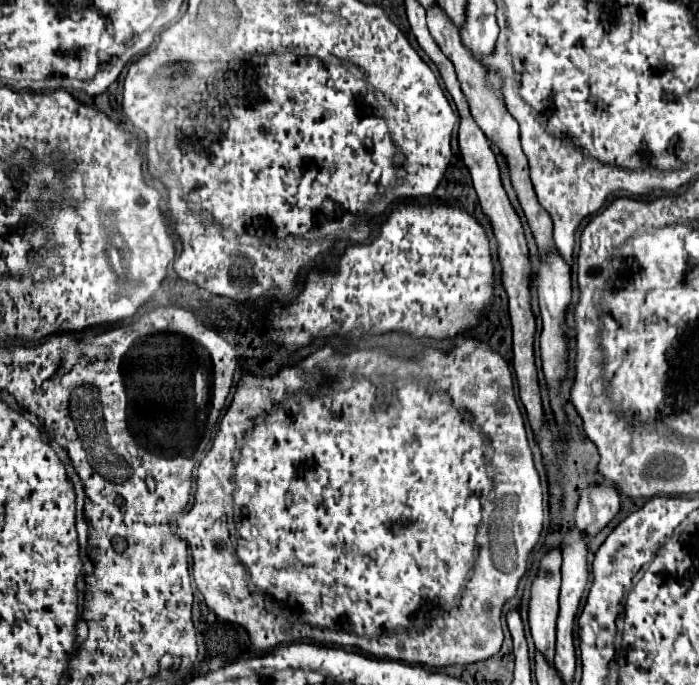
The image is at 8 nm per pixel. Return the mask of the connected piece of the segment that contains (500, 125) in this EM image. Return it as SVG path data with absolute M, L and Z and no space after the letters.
M434 6L432 10L426 12L426 18L428 18L428 30L432 34L432 38L436 40L436 44L440 46L440 50L444 52L444 56L454 64L456 68L456 76L458 76L458 82L462 86L462 92L468 100L468 106L470 106L470 112L476 120L476 124L482 128L482 132L500 148L500 152L506 156L506 162L510 166L510 178L512 178L512 184L516 188L516 194L518 194L518 200L520 200L520 206L528 218L528 224L532 228L532 234L538 242L540 248L550 248L554 246L554 240L552 240L552 224L550 224L550 216L546 214L546 210L538 204L536 200L536 194L534 194L534 188L532 188L532 182L530 182L530 176L528 176L528 160L520 148L520 134L518 134L518 122L510 116L510 112L504 108L504 104L490 92L490 88L486 86L486 80L484 80L484 68L480 64L476 64L476 60L470 56L470 52L462 46L460 42L460 34L456 32L456 28L450 24L450 20L444 16L444 12Z

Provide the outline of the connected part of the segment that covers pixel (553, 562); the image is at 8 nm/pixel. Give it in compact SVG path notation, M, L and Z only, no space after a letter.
M550 550L542 562L540 572L532 584L530 598L530 632L536 644L536 650L548 660L554 662L554 642L556 642L556 616L558 616L558 592L560 592L560 550Z

